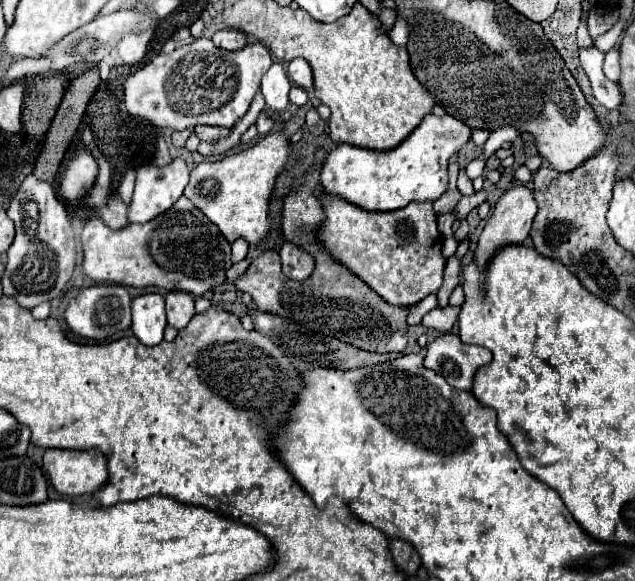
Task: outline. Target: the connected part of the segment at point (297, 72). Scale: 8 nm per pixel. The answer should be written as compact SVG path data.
M291 59L287 65L287 75L295 85L303 87L309 93L313 91L313 71L305 59Z

